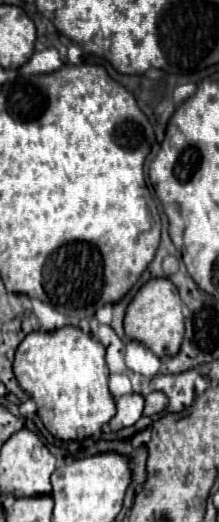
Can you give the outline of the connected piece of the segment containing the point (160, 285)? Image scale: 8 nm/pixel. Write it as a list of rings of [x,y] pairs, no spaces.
[[[151,278],[147,280],[135,298],[129,302],[125,312],[125,334],[153,350],[159,358],[169,358],[179,352],[183,340],[183,302],[179,298],[177,288],[167,278]]]

